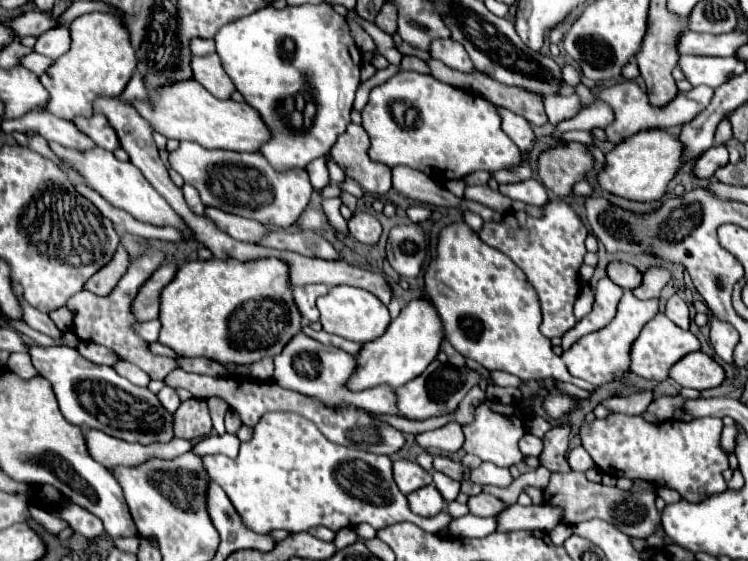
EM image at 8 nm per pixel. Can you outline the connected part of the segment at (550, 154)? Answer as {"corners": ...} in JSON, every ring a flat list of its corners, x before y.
{"corners":[[567,143,539,155,537,175,553,197,563,199,571,195,571,187,585,177,591,165,593,157,583,143]]}

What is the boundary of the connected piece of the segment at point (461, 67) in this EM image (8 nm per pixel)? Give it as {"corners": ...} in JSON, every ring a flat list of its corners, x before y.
{"corners":[[435,39,431,43,429,53,433,59,443,61,449,69,455,69,461,73,475,73,475,67,461,43,455,43,451,39]]}

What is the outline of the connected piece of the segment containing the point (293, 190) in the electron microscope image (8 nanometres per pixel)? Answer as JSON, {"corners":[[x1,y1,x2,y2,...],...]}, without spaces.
{"corners":[[183,141,173,153,169,153,169,165,193,185,203,203,221,211,257,219,263,225,289,227,293,225,309,203,313,193,309,175,305,169,277,171,261,153,235,153,235,151,209,151,199,143]]}

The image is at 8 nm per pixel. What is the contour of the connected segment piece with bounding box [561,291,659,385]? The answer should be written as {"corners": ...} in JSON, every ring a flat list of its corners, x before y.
{"corners":[[625,291,617,305,617,315,613,317,613,321,607,327,603,327,597,333,589,333,589,335,581,337,577,343,573,343,571,349,563,351,561,359,567,365,569,373,573,377,585,379,595,385,601,385,611,379,619,379,629,369,631,343,637,339,643,325,649,319,653,319,657,313,659,313,659,299,637,299,633,295,633,291]]}

